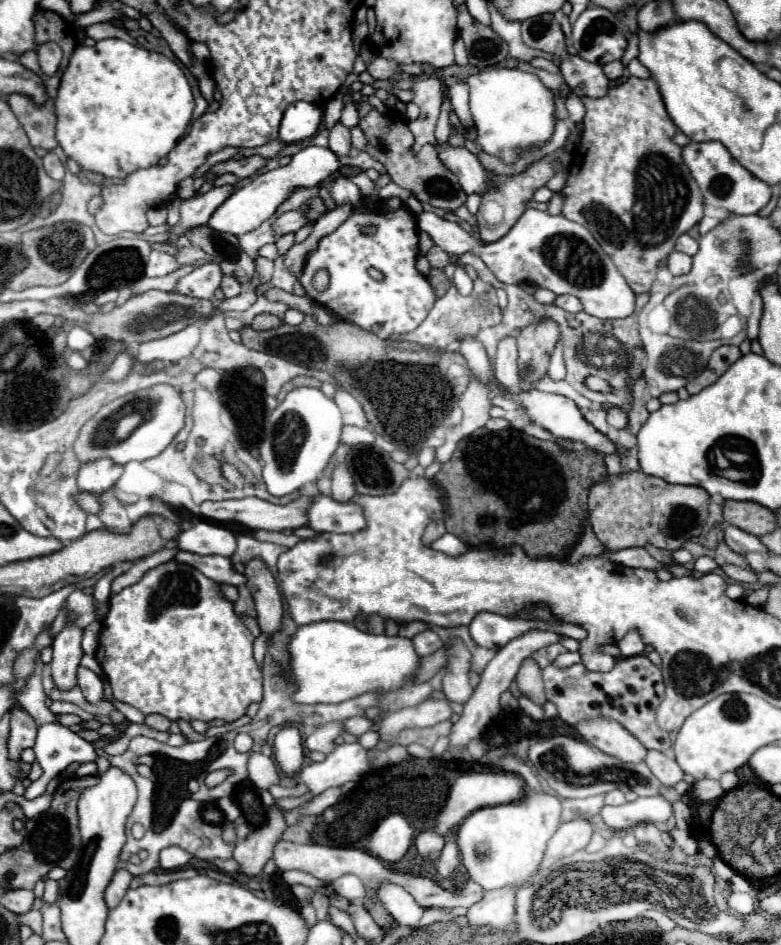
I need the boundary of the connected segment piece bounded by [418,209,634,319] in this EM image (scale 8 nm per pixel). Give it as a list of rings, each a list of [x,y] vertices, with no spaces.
[[[526,209],[518,223],[494,243],[482,243],[458,223],[446,221],[434,213],[418,215],[418,227],[420,231],[426,231],[448,255],[478,255],[502,283],[532,281],[538,283],[538,287],[554,291],[556,295],[574,295],[584,303],[586,313],[600,319],[620,319],[632,315],[634,311],[634,293],[614,267],[612,259],[602,251],[600,243],[584,225],[574,223],[564,215],[552,217],[546,211]]]

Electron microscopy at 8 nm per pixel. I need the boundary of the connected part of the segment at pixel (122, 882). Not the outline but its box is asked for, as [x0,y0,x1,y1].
[104,869,132,909]

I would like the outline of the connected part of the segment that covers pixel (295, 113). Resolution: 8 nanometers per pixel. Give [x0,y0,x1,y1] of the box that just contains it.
[280,101,322,143]

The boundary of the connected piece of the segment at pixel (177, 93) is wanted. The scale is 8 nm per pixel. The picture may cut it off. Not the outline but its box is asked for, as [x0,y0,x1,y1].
[56,39,194,179]

